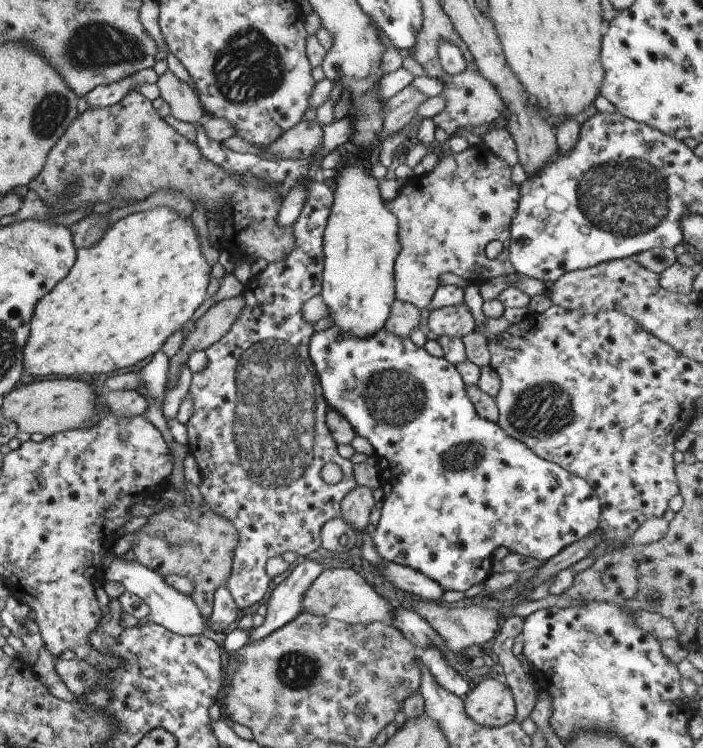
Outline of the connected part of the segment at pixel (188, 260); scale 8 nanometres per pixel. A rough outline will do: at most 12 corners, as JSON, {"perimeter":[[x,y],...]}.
{"perimeter":[[159,206],[76,249],[35,304],[31,376],[160,350],[205,300],[187,218]]}

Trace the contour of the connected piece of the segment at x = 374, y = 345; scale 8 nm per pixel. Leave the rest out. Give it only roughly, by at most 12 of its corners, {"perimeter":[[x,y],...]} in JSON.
{"perimeter":[[330,326],[325,406],[371,444],[373,550],[462,592],[598,526],[578,476],[407,336]]}

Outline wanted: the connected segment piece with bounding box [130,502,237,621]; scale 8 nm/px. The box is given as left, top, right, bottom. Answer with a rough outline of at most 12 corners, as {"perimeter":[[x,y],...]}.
{"perimeter":[[173,503],[133,534],[134,560],[193,582],[207,621],[237,530],[205,503]]}

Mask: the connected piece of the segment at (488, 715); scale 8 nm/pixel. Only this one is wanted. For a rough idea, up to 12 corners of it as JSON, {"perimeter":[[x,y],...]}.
{"perimeter":[[482,677],[470,685],[463,710],[482,727],[514,720],[506,684]]}

